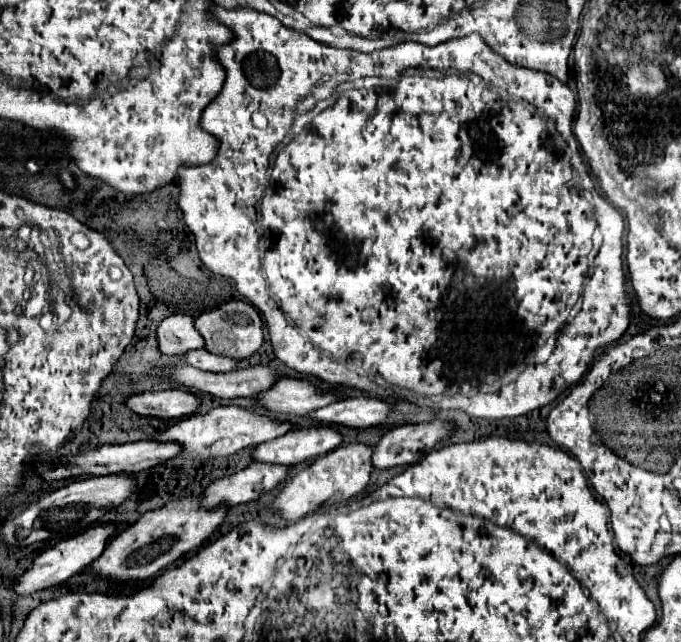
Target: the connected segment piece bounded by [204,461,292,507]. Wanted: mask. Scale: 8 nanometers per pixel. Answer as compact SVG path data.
M250 463L246 469L228 475L224 479L218 479L204 491L204 505L214 507L220 501L232 505L256 501L262 493L272 491L276 485L280 485L288 475L292 467L282 467L278 463Z

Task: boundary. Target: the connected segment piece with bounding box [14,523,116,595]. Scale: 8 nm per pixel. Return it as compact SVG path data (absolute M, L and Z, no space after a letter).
M104 523L104 525L98 525L98 527L90 527L90 529L86 529L86 531L78 533L78 535L72 535L72 537L56 543L54 547L46 549L44 553L40 553L34 559L32 569L28 569L24 575L18 577L18 583L14 587L16 593L28 595L28 593L34 593L38 589L48 589L48 587L54 587L58 583L68 581L72 575L80 573L82 569L86 569L92 561L96 561L102 555L108 539L114 533L116 533L116 523Z

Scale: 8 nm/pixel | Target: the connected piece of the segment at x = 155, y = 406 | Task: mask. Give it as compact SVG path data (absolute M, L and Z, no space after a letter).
M166 389L154 393L138 393L126 401L126 407L138 415L152 417L184 417L196 413L200 397L188 389Z

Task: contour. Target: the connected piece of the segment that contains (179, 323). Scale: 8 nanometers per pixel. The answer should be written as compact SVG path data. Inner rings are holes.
M170 315L158 327L158 347L164 355L184 355L186 351L202 349L206 343L194 327L192 315Z

